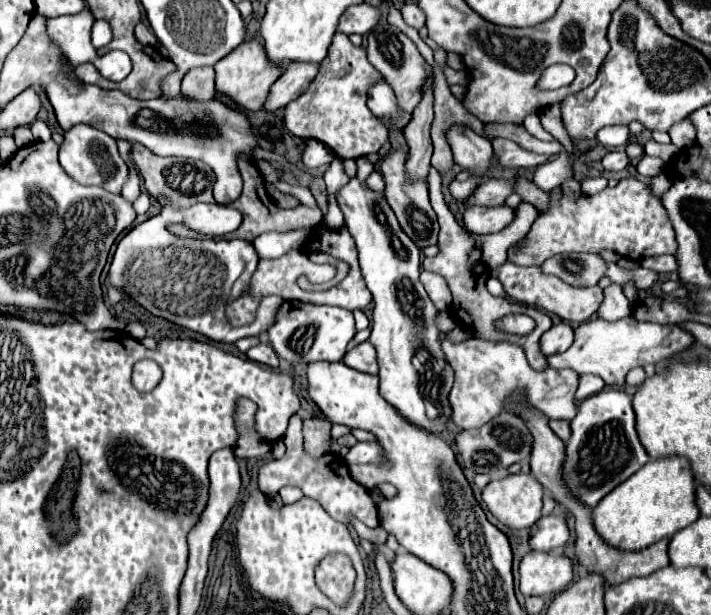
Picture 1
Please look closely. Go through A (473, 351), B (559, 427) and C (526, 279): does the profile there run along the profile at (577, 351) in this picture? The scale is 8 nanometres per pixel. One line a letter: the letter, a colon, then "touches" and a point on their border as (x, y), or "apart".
A: touches (565, 368)
B: apart
C: touches (588, 319)

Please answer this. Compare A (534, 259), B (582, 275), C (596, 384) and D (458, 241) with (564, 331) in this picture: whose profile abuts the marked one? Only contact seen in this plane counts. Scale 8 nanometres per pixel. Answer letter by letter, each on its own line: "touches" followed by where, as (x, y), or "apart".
A: apart
B: apart
C: apart
D: touches (539, 344)

